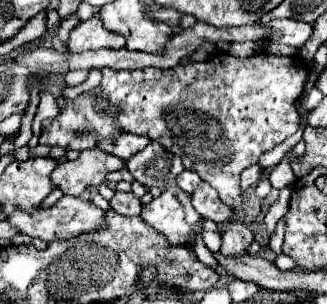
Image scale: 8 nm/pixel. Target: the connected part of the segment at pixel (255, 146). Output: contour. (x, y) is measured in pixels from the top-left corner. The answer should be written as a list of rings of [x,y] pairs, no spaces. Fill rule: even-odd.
[[[216,53],[214,57],[210,57],[210,59],[204,61],[204,63],[186,63],[186,65],[180,63],[180,65],[176,65],[176,67],[172,67],[172,69],[154,69],[154,67],[136,69],[136,71],[102,69],[102,81],[100,81],[100,85],[94,89],[94,97],[96,97],[96,109],[100,109],[100,111],[106,109],[104,101],[108,101],[110,105],[116,107],[116,127],[118,127],[118,129],[122,127],[124,133],[144,135],[144,137],[148,137],[148,139],[152,139],[152,141],[158,141],[158,143],[160,143],[162,147],[166,147],[168,151],[174,151],[174,155],[178,155],[178,157],[182,159],[184,169],[198,173],[202,181],[210,183],[210,185],[218,191],[222,203],[226,203],[228,207],[236,209],[236,207],[240,207],[240,185],[238,185],[240,173],[242,173],[246,167],[258,163],[258,159],[260,159],[262,153],[270,151],[274,145],[282,143],[286,137],[290,137],[290,135],[298,129],[300,117],[298,117],[298,111],[296,111],[296,107],[294,107],[292,103],[294,103],[294,99],[298,99],[298,97],[302,95],[306,77],[308,77],[308,69],[306,69],[306,63],[304,63],[300,57],[280,57],[280,55],[270,55],[270,53],[256,53],[256,55],[252,55],[252,57],[240,59],[240,57],[232,57],[232,55],[228,55],[228,53]]]

